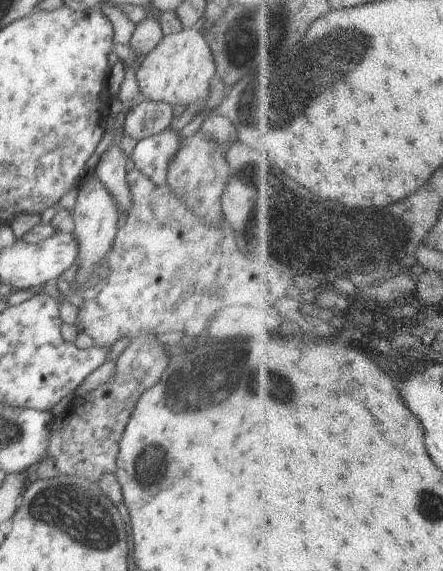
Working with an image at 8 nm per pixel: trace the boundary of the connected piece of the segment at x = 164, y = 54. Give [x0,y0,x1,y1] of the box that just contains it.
[136,28,215,109]

